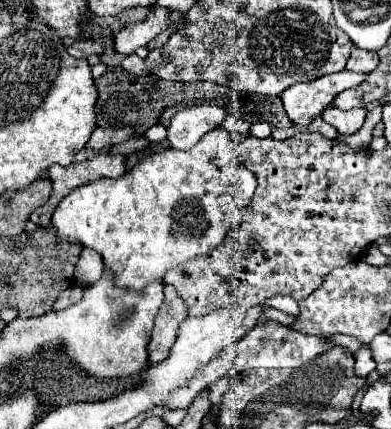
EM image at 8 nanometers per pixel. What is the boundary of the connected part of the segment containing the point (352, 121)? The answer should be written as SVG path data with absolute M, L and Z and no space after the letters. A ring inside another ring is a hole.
M326 107L324 113L322 113L322 119L326 123L330 123L332 127L336 127L336 131L340 135L352 135L364 125L366 111L364 109L342 111L342 109L336 109L336 107Z

